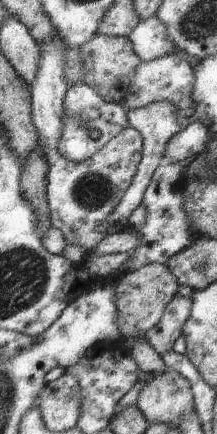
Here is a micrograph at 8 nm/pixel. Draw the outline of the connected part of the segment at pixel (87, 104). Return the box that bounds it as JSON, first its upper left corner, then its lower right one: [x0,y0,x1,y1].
[57,83,129,164]

